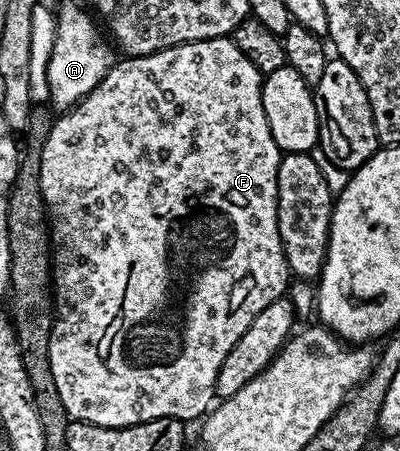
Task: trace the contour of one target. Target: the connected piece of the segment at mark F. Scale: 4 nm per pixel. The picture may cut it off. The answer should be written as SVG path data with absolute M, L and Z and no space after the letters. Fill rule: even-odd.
M218 36L212 40L194 40L188 44L163 48L148 56L128 56L120 59L112 64L105 74L105 78L101 78L99 85L84 100L79 101L74 108L64 111L60 115L63 117L60 120L58 117L52 123L49 138L41 150L41 162L43 163L41 194L47 207L47 218L51 230L51 274L53 277L53 323L47 353L49 354L49 366L53 370L53 382L57 382L57 394L61 394L61 406L65 406L71 420L89 422L106 428L128 428L134 424L166 416L184 422L195 419L198 421L212 407L213 401L216 399L217 370L221 370L221 362L225 362L225 354L229 354L229 350L233 350L233 346L237 346L237 338L241 338L241 334L245 334L245 330L249 330L253 318L257 318L257 314L261 314L261 310L265 310L265 306L269 306L269 302L281 298L288 291L286 288L289 273L281 246L281 234L277 226L277 170L281 153L277 142L273 142L273 134L269 130L269 122L265 118L263 77L264 74L259 72L257 66L246 57L231 38Z

